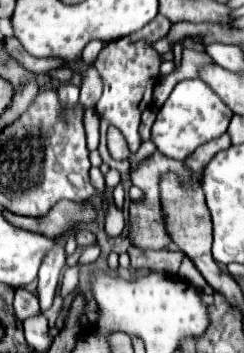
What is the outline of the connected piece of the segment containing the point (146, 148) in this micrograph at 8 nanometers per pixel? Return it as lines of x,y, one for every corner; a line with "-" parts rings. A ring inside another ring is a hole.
146,140
146,142
142,142
142,146
140,146
140,150
136,152
136,154
132,154
132,168
136,168
136,164
142,160
142,158
146,158
146,156
150,156
152,152
156,150
156,146
152,144
152,140

